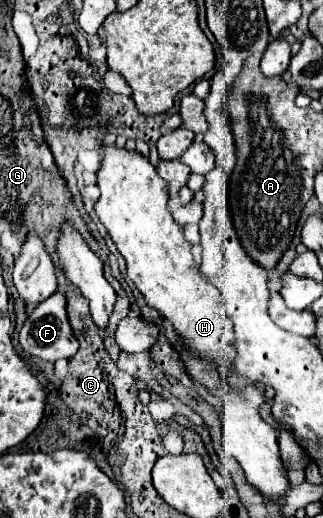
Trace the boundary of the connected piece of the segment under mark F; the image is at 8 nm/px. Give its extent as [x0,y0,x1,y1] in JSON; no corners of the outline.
[19,291,79,361]

